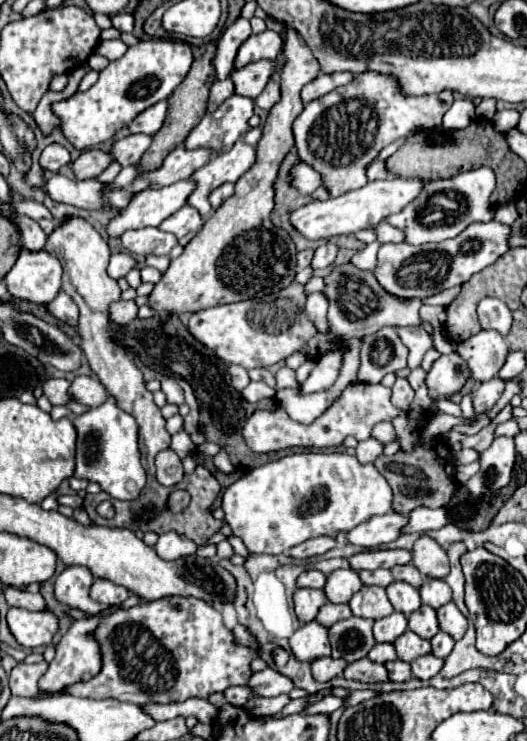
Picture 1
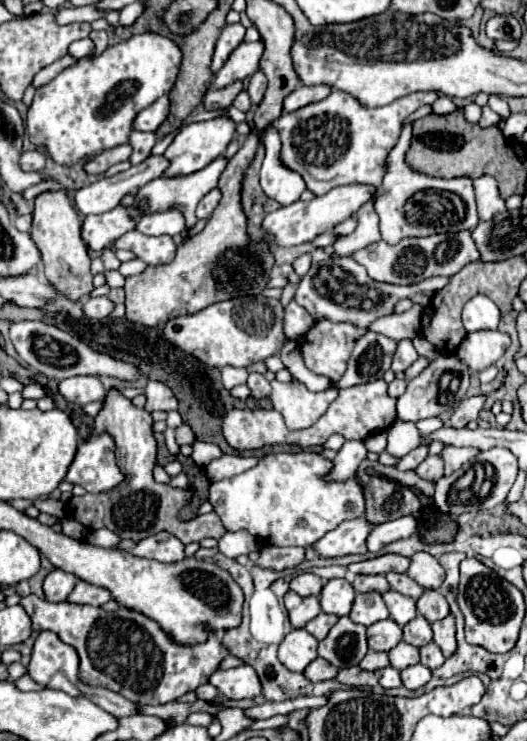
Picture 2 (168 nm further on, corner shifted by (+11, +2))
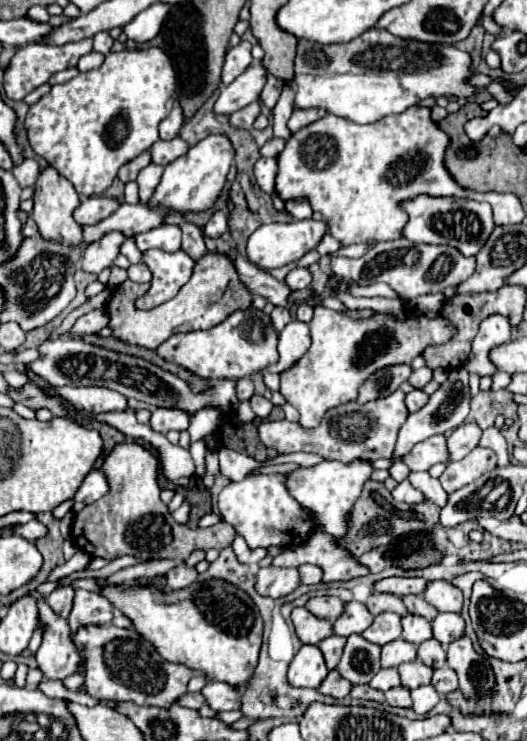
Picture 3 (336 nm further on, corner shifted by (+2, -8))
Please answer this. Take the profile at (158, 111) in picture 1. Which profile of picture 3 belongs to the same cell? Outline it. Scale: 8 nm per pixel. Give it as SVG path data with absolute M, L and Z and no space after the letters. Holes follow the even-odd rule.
M176 104L176 106L172 108L172 112L168 114L168 118L164 118L164 120L160 122L160 138L162 138L162 140L172 140L174 136L178 136L182 124L184 124L182 108Z

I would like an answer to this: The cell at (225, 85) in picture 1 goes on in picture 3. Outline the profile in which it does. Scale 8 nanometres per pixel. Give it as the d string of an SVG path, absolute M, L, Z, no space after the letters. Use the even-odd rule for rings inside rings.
M252 102L250 106L244 106L242 110L236 110L234 114L230 114L230 124L236 126L236 128L246 128L250 130L252 128L252 122L254 118L260 114L260 104L258 102Z

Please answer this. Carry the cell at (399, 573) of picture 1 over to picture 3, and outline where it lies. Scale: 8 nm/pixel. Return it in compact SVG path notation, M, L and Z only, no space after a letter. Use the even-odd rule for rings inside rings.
M408 594L402 600L404 600L404 604L406 604L406 608L408 608L410 614L418 614L418 616L424 616L428 620L434 620L436 614L438 614L438 610L434 610L434 606L430 606L420 594L418 596L416 594Z

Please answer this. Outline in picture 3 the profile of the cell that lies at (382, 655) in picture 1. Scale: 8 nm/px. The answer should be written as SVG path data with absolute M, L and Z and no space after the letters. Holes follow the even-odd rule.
M382 668L382 670L370 680L370 686L372 686L372 688L378 688L378 690L382 690L382 692L386 692L386 690L398 686L398 684L400 684L400 674L398 674L396 668Z

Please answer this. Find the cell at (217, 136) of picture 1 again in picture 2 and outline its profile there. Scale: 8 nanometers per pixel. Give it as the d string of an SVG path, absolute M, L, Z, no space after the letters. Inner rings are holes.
M215 118L215 120L187 124L163 154L169 160L169 168L163 172L163 176L165 178L187 176L187 174L203 170L209 162L213 162L217 156L221 156L225 152L227 144L233 140L233 136L235 136L235 122L229 118Z

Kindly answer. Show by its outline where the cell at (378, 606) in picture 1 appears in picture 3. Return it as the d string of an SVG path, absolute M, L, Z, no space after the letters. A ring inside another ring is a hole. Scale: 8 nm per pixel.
M382 612L374 618L374 622L362 632L362 636L368 640L368 642L374 642L374 644L388 644L396 638L400 638L402 634L402 626L400 626L400 616L394 614L394 612Z

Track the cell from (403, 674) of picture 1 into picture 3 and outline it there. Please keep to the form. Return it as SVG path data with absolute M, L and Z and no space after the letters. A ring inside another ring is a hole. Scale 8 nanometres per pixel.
M404 686L390 688L390 690L386 692L386 702L388 702L390 706L412 706L410 690L406 690Z

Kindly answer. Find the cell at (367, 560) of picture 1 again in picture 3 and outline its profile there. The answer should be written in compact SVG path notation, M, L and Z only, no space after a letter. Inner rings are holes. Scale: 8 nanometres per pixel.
M392 576L392 578L382 578L374 582L374 592L390 592L396 596L404 594L422 594L426 588L424 578L402 578L402 576Z

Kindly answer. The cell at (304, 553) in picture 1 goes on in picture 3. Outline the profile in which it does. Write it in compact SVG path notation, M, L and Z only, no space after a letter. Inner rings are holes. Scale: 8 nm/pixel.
M260 568L258 570L258 582L256 582L256 590L262 596L270 596L270 598L280 598L290 594L298 584L300 584L300 572L298 568Z

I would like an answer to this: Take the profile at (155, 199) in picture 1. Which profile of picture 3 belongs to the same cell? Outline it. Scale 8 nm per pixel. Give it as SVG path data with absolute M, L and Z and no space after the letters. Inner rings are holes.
M112 230L110 234L104 234L98 242L92 242L82 256L82 270L100 274L106 266L112 266L114 258L120 252L120 246L124 244L126 236L118 234L118 230Z

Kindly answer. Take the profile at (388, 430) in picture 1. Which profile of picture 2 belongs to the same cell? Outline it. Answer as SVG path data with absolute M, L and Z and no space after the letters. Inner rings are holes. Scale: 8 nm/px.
M377 432L373 436L369 436L365 440L365 446L369 452L375 452L375 454L381 454L385 450L385 432Z

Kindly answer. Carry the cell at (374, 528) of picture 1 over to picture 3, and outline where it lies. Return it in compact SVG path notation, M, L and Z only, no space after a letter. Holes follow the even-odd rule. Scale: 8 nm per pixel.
M316 532L304 546L284 550L272 560L274 566L296 566L296 568L302 566L302 562L312 562L320 566L324 570L324 582L350 580L370 572L366 570L366 566L358 566L358 558L354 558L354 554L346 554L346 550L338 546L336 536L326 532Z

